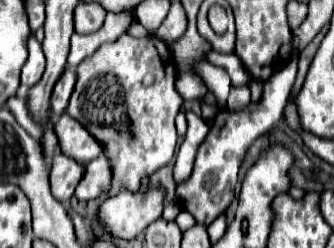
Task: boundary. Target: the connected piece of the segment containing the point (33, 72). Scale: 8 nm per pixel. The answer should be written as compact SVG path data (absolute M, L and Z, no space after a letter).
M30 34L30 38L28 38L28 60L22 68L22 82L20 82L18 96L24 96L26 90L32 88L42 78L44 66L46 66L46 58L44 58L44 52L40 50L40 42L34 38L34 34Z

